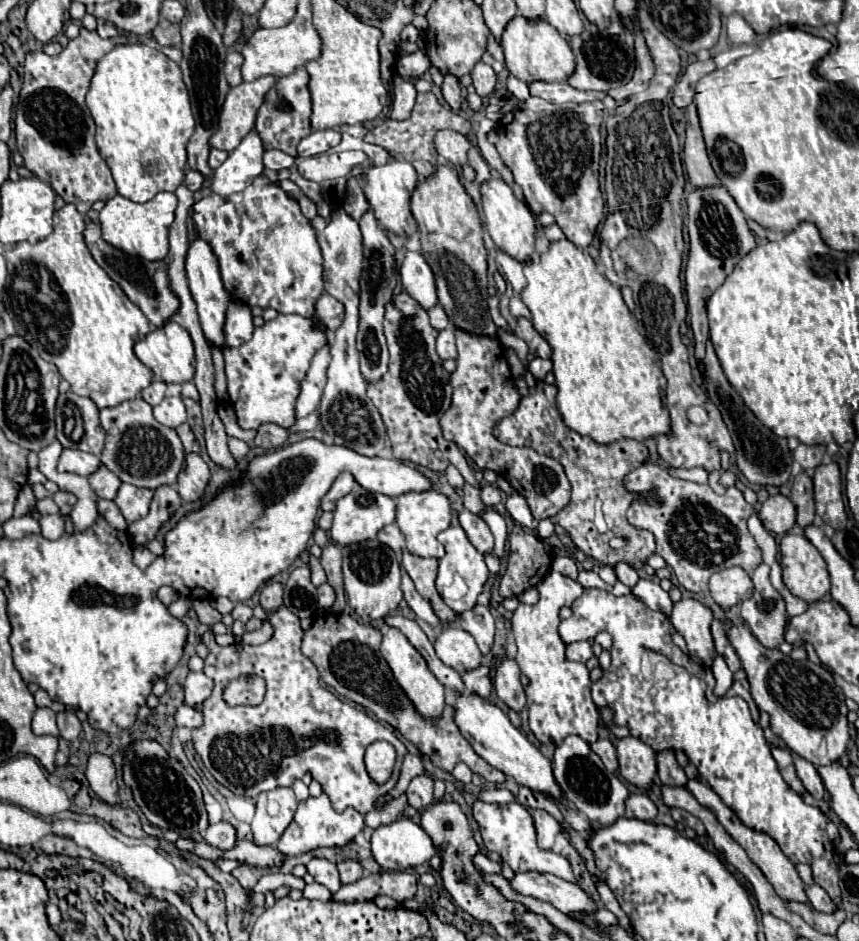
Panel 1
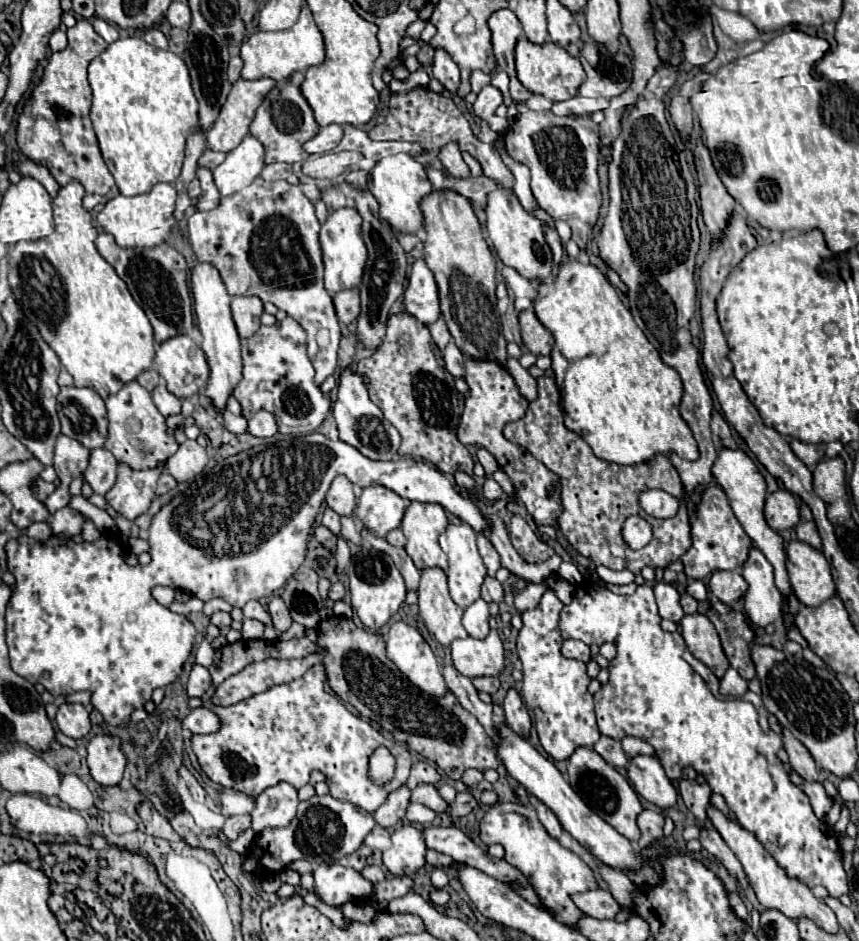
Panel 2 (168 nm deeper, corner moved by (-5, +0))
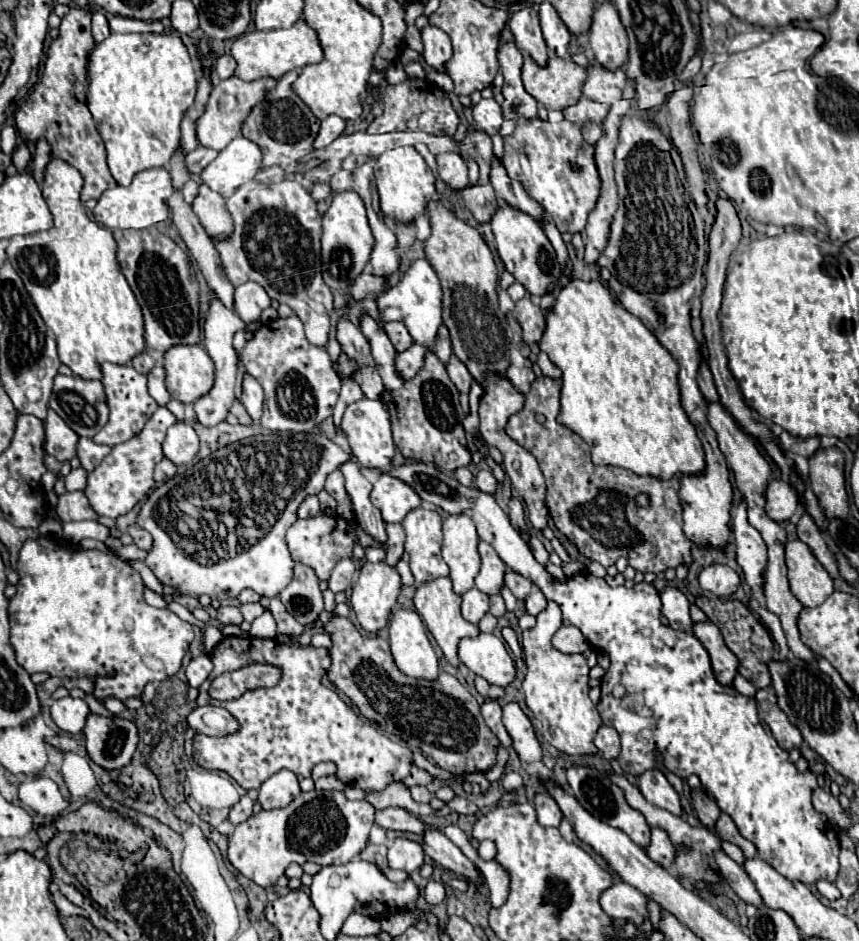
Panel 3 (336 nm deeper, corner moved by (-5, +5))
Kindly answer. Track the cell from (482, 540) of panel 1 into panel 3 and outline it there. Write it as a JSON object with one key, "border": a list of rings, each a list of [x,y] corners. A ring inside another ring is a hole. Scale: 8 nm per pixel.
{"border":[[[479,541],[479,555],[481,555],[481,571],[475,577],[475,585],[479,591],[487,595],[497,595],[503,589],[503,575],[507,571],[505,563],[499,559],[495,549],[485,541]]]}

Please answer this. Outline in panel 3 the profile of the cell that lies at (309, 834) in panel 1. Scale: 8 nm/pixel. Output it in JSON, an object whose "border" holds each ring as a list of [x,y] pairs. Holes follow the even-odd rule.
{"border":[[[313,789],[309,793],[301,793],[291,805],[283,809],[271,809],[271,811],[259,811],[251,815],[247,821],[239,823],[229,837],[229,849],[227,859],[231,865],[245,875],[247,879],[255,881],[261,887],[271,887],[277,883],[277,879],[285,873],[285,869],[291,863],[303,865],[305,861],[315,861],[319,865],[341,865],[349,863],[353,857],[357,857],[369,839],[369,831],[373,827],[373,805],[367,801],[351,801],[343,795],[343,791],[319,791]]]}

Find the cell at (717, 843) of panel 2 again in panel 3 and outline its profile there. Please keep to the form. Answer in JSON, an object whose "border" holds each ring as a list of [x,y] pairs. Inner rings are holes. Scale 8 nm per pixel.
{"border":[[[723,851],[715,853],[715,861],[721,869],[721,875],[727,879],[727,883],[731,885],[731,889],[737,893],[739,899],[743,899],[747,905],[755,905],[759,907],[763,903],[761,895],[757,893],[753,881],[749,879],[749,875],[745,873],[743,867],[739,867],[731,857],[727,857]]]}

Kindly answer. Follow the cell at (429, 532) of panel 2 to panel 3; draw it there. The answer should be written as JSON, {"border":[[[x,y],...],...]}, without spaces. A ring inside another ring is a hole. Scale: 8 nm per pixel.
{"border":[[[413,509],[403,519],[405,529],[405,551],[409,553],[409,567],[415,575],[417,585],[433,581],[437,577],[447,577],[449,567],[441,557],[441,517],[431,509]]]}

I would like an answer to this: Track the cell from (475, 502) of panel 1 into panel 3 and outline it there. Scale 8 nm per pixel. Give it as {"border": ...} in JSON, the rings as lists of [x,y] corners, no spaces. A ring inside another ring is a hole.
{"border":[[[513,571],[505,573],[505,587],[515,595],[515,599],[519,603],[523,603],[527,599],[527,595],[531,593],[531,589],[533,589],[531,581],[527,581],[525,577],[521,577],[521,575],[513,573]]]}

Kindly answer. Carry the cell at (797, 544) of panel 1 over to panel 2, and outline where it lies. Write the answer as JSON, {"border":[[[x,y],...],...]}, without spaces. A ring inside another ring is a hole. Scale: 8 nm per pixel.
{"border":[[[793,540],[787,546],[787,562],[789,582],[801,604],[819,606],[827,598],[835,596],[831,568],[821,550],[815,550],[807,542]]]}

